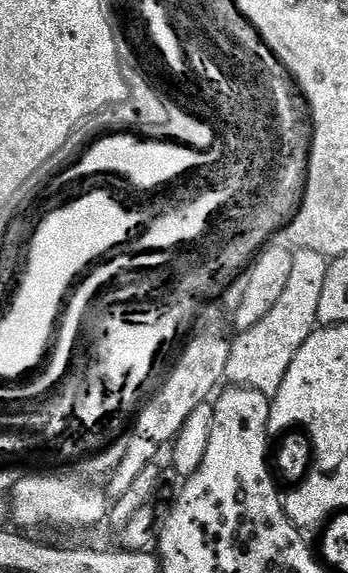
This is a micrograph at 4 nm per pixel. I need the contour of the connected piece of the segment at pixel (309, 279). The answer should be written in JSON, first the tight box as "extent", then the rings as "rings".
{"extent":[225,250,330,396],"rings":[[[293,250],[292,253],[291,273],[275,306],[263,320],[230,341],[225,378],[234,386],[251,388],[270,396],[276,394],[279,384],[283,384],[283,376],[287,376],[287,368],[291,368],[291,360],[295,360],[295,352],[299,352],[318,329],[319,295],[323,292],[330,259],[310,250]]]}

